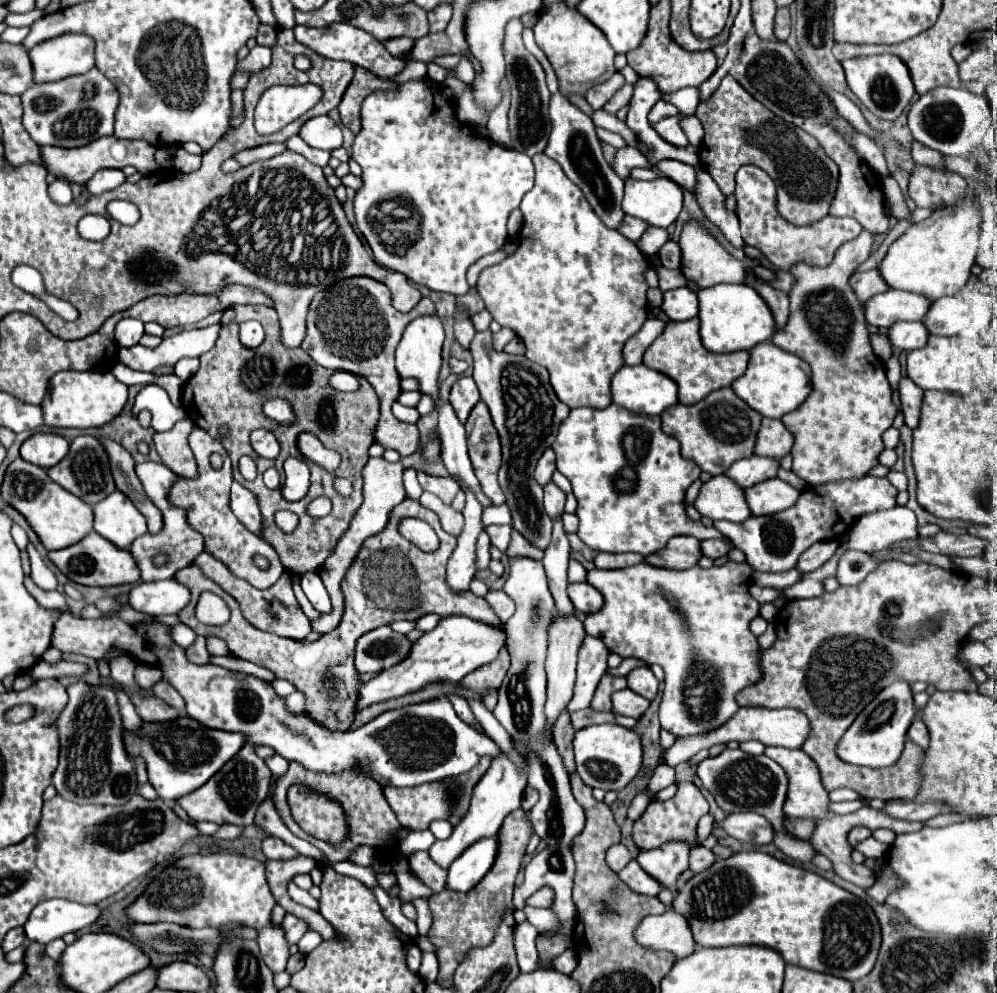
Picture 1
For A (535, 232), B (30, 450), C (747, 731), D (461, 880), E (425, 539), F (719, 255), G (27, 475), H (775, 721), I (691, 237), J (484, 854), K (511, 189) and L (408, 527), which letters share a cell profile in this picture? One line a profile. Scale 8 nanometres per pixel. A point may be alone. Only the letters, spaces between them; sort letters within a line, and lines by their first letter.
A
B
C H
D J
E L
F I
G
K

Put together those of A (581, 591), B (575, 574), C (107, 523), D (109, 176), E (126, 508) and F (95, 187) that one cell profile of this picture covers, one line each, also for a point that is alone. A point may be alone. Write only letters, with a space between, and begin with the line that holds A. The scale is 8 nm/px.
A
B
C E
D F

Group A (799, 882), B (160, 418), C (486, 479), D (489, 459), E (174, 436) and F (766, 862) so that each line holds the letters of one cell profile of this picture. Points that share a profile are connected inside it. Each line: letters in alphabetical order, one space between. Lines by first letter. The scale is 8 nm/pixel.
A F
B
C D
E

